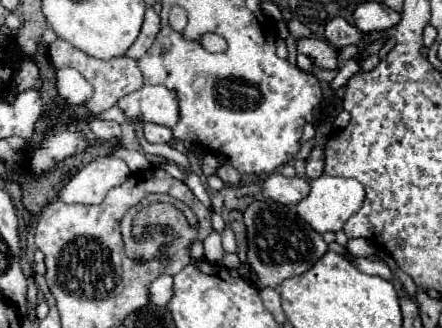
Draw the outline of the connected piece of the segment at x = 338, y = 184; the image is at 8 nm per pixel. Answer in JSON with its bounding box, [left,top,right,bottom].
[296,175,364,233]

